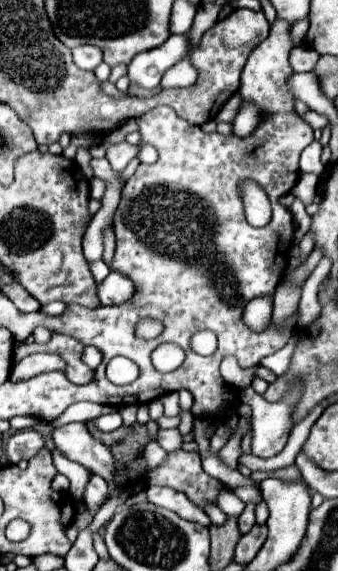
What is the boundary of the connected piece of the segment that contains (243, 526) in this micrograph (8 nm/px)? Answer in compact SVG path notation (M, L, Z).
M247 504L245 510L243 510L243 514L239 516L239 532L245 534L245 532L249 532L253 526L255 526L255 506L253 506L253 504Z

